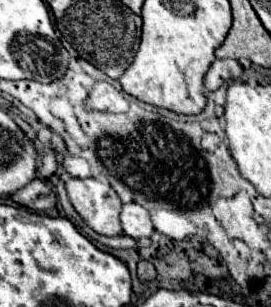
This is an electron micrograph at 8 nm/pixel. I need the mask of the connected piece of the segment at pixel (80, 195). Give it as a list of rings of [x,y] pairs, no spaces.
[[[69,179],[67,195],[83,221],[99,235],[121,235],[121,201],[105,179]]]

